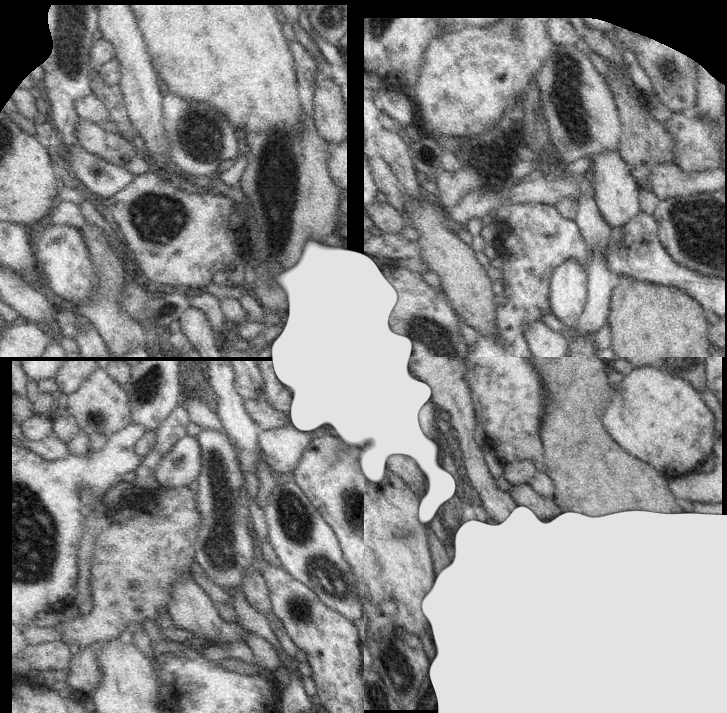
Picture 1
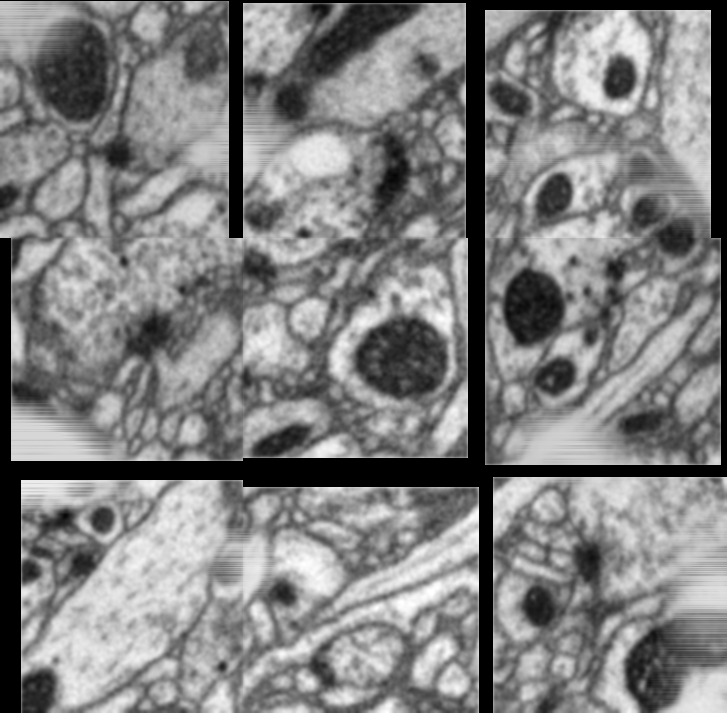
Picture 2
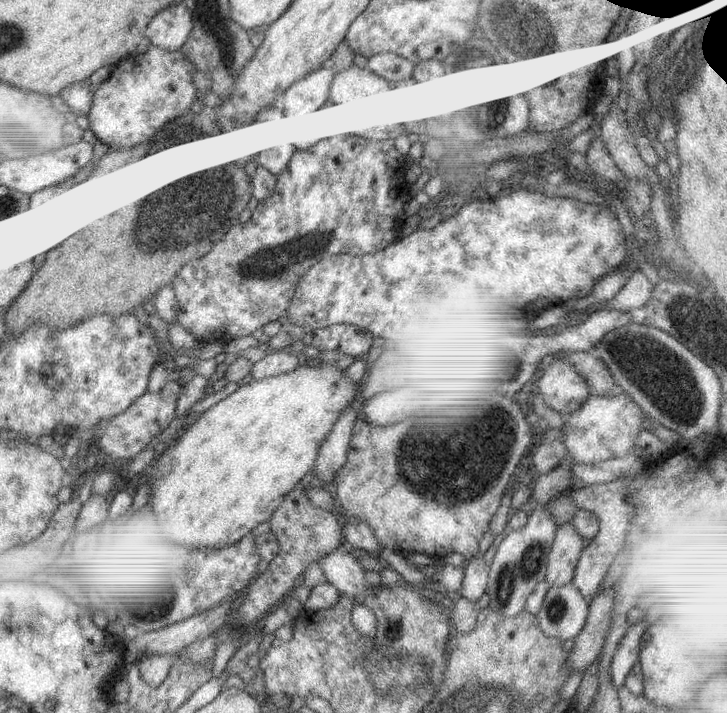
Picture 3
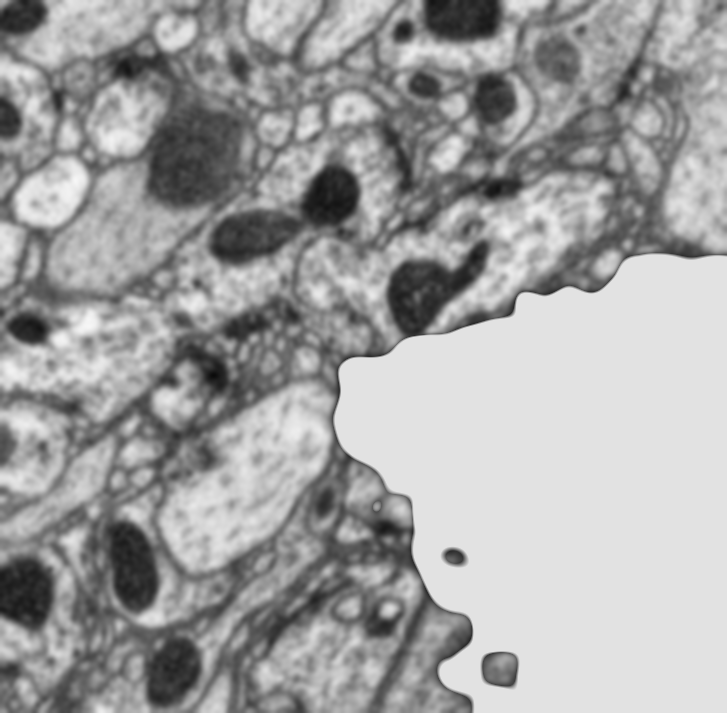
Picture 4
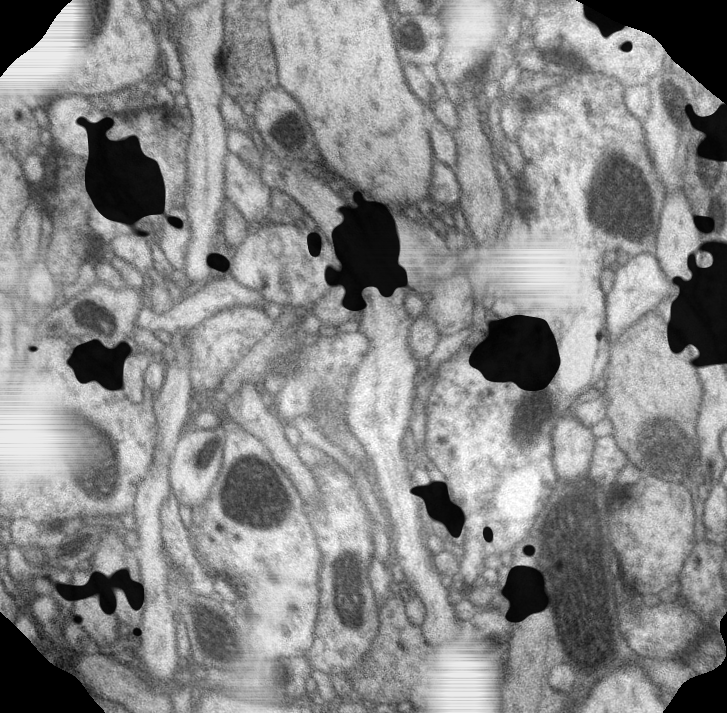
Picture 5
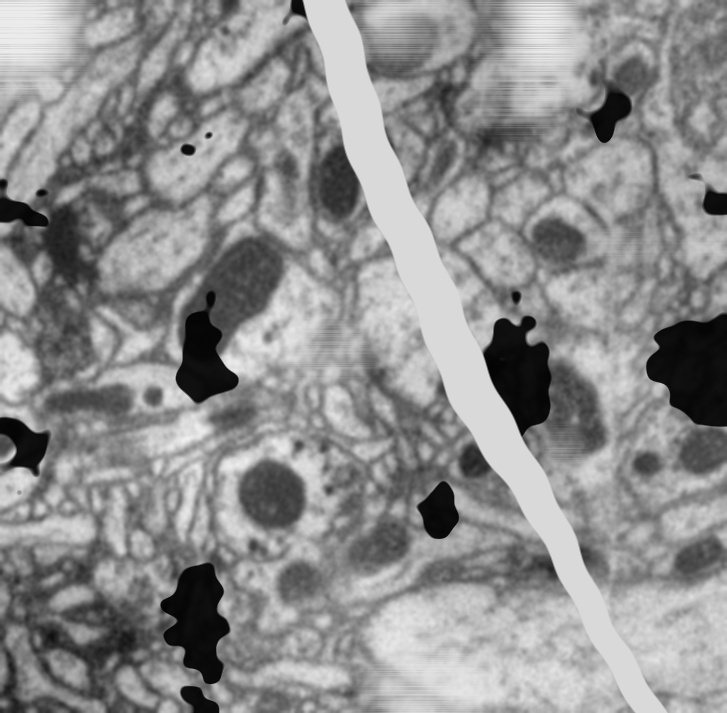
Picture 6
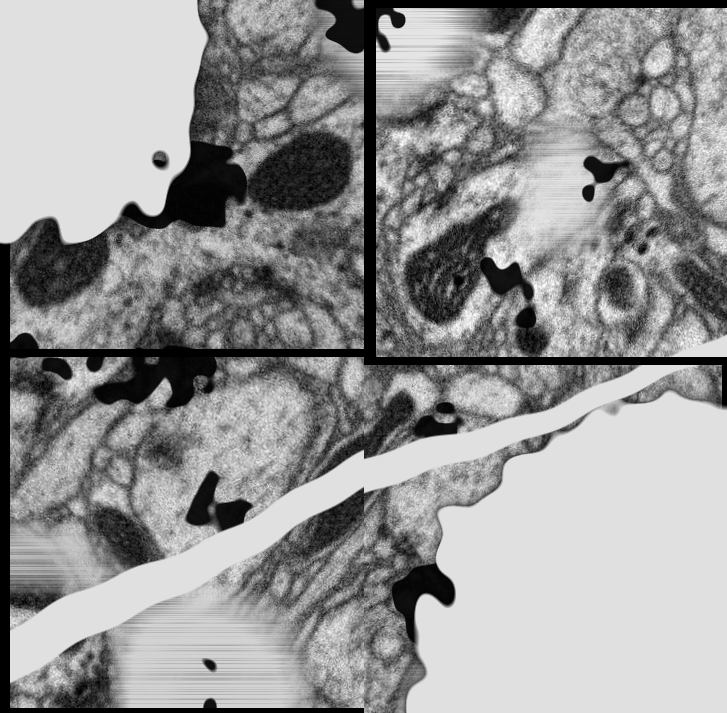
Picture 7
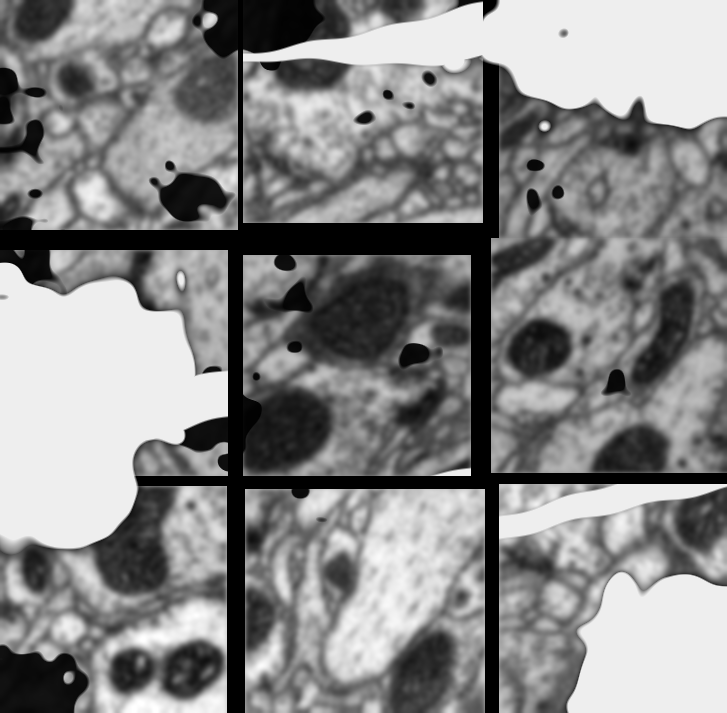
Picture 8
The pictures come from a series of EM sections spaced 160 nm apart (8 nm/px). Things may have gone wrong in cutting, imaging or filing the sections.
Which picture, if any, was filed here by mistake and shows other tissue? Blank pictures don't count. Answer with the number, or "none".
6

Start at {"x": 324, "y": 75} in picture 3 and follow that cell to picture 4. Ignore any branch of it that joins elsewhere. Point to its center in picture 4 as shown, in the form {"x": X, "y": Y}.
{"x": 310, "y": 120}

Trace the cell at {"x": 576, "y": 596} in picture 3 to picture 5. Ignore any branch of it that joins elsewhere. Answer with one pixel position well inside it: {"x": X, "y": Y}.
{"x": 40, "y": 291}

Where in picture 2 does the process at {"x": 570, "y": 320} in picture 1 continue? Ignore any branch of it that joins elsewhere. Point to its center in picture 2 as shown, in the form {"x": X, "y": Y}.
{"x": 153, "y": 195}

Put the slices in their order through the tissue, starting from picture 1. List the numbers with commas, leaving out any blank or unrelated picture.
1, 2, 5, 8, 7, 4, 3

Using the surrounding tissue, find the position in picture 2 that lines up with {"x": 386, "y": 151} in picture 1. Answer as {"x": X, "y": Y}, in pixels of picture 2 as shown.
{"x": 160, "y": 416}

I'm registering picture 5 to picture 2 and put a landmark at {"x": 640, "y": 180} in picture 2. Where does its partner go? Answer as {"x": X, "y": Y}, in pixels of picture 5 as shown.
{"x": 305, "y": 684}

